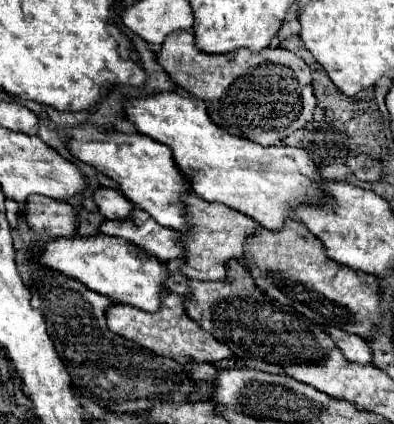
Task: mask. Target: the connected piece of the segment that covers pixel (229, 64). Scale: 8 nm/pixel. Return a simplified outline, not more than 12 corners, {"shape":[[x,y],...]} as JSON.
{"shape":[[192,31],[158,63],[218,127],[282,145],[316,111],[282,47],[212,55]]}

